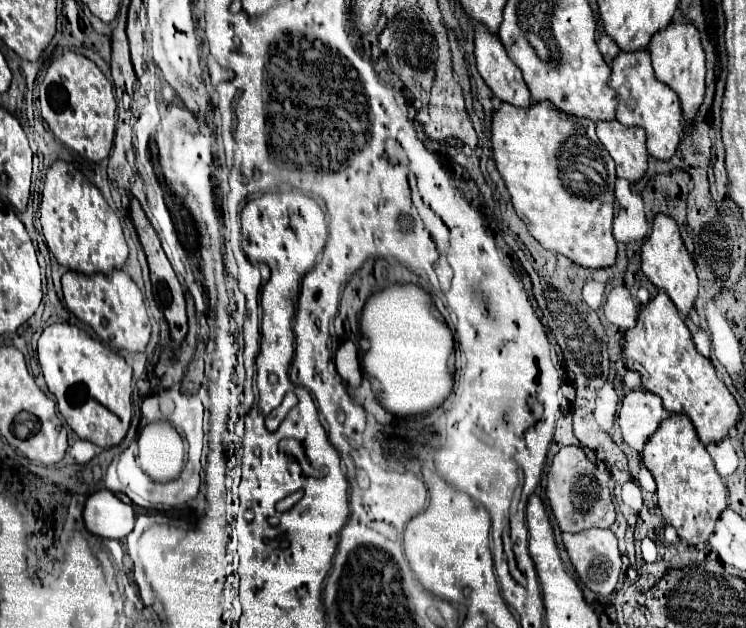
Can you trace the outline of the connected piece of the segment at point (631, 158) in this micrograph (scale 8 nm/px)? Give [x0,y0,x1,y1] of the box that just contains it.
[596,119,648,183]

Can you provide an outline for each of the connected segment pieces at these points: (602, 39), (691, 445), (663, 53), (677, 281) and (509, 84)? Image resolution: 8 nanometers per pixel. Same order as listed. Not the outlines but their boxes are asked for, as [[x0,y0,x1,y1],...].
[[596,33,620,63],[642,415,728,545],[648,15,706,127],[640,213,698,315],[474,23,532,107]]

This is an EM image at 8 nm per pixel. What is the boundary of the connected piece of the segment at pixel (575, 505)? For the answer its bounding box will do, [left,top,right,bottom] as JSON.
[546,445,616,531]

